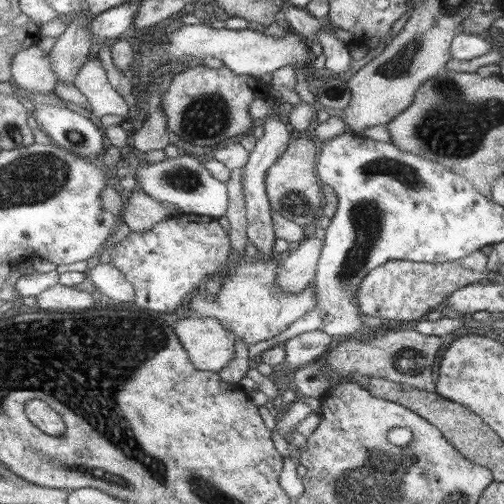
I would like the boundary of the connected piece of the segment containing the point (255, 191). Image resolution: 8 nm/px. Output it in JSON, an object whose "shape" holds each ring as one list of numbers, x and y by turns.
{"shape":[[272,94,271,96,274,107,268,116,260,122,261,131,257,134,255,147,248,154,247,162,241,168,243,169,242,187,246,212,246,238,255,246,257,254,261,254,263,258,269,257,270,259,276,256,272,251,272,244,275,238,270,217,271,209,265,194,264,176,266,170,285,153,290,144,290,132,287,131,287,124,285,126,279,117,279,102]]}

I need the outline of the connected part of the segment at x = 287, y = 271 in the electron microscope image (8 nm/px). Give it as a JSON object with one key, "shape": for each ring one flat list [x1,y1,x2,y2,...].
{"shape":[[317,237,302,239,297,248,283,256,275,284,287,293,301,292,314,280,323,241]]}

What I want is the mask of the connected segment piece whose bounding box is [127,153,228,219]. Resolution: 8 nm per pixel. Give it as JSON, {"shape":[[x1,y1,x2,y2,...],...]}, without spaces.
{"shape":[[180,153,176,158,166,158,161,162,146,163,143,166,135,165,131,160,127,163,130,165,133,176,139,182,141,192,157,202,170,202,178,206,183,213,210,216,214,219,221,217,227,208,225,183,215,180,206,171,200,159]]}

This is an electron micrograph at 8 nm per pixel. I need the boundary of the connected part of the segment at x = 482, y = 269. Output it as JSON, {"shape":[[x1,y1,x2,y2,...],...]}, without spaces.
{"shape":[[476,250,466,257,443,263,420,263,407,260,387,261,370,270,357,286,354,306,360,314,385,320,418,320,444,304,455,290,479,283,489,276,488,255]]}

